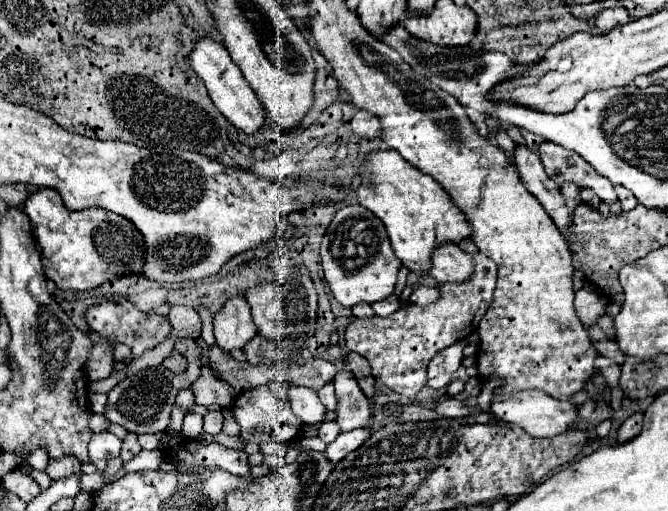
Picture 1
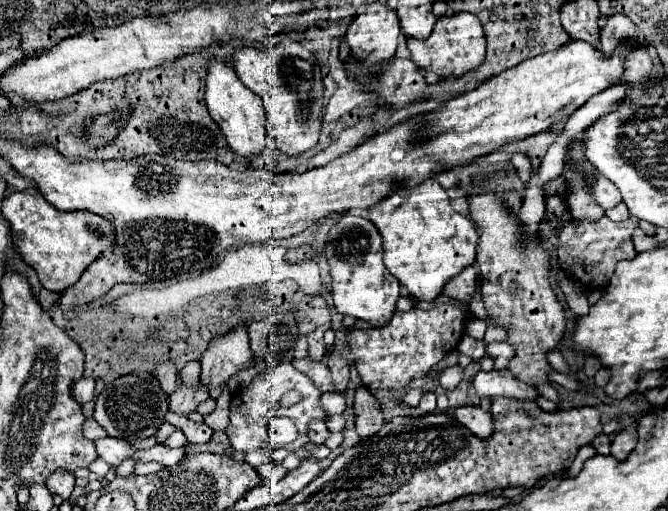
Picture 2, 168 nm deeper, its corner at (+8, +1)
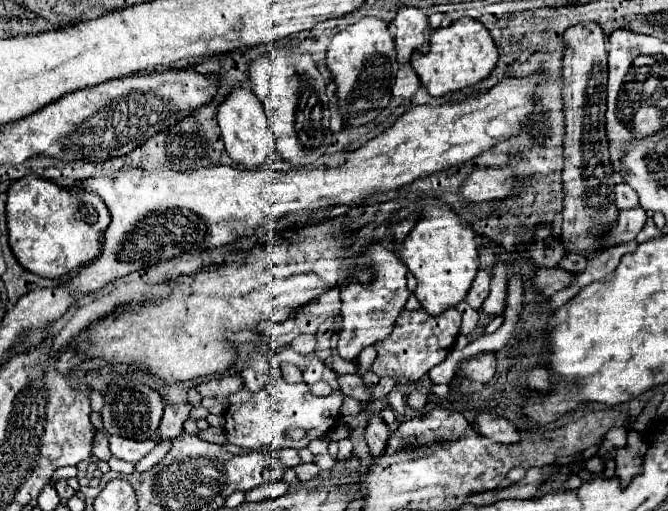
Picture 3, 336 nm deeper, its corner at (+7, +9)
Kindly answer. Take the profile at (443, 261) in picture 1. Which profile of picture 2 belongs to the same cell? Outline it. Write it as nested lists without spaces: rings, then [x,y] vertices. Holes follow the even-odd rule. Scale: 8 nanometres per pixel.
[[[476,265],[466,267],[460,275],[456,275],[456,277],[446,285],[444,295],[452,297],[452,299],[458,299],[458,301],[466,301],[466,303],[470,303],[474,291],[476,291],[476,281],[478,281]]]

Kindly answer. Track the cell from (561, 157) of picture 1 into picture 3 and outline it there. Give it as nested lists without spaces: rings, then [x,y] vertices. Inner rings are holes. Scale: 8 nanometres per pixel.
[[[617,183],[615,185],[615,203],[619,209],[631,209],[631,207],[639,205],[639,199],[627,183]]]

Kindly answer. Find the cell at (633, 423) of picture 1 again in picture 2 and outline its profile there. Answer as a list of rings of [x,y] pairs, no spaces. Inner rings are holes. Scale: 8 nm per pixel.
[[[628,427],[624,429],[622,433],[618,433],[612,441],[612,451],[610,455],[618,461],[624,461],[636,447],[636,441],[638,441],[638,433],[636,433],[636,427]]]

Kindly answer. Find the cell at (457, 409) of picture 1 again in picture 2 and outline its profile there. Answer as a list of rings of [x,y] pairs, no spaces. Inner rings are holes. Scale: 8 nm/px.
[[[458,407],[452,413],[452,417],[458,419],[458,423],[468,427],[480,439],[490,439],[490,435],[494,433],[494,417],[492,417],[492,413],[484,411],[480,407]]]

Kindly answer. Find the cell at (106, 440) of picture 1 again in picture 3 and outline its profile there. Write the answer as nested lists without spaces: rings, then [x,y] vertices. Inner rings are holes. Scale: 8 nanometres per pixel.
[[[111,435],[109,437],[109,447],[111,447],[111,453],[117,459],[137,463],[141,457],[151,453],[151,449],[155,447],[155,441],[153,439],[135,441],[135,439],[125,439],[125,437],[119,437],[119,435]]]

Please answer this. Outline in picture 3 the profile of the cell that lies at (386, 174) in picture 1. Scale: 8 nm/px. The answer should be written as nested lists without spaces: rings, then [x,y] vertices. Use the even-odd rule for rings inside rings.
[[[431,199],[431,205],[427,201],[411,201],[407,207],[393,211],[391,223],[401,223],[411,215],[415,215],[417,221],[403,241],[393,243],[393,251],[417,279],[415,297],[419,299],[421,307],[429,315],[439,315],[447,307],[455,307],[465,299],[471,279],[479,269],[475,233],[471,227],[459,221],[455,211],[439,207],[437,199]]]

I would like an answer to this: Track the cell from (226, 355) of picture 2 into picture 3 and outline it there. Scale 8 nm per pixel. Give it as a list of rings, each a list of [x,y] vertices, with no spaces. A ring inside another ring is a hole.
[[[231,373],[231,375],[223,375],[219,379],[211,379],[211,381],[203,381],[197,389],[203,397],[227,397],[229,393],[237,391],[243,387],[243,379],[239,373]]]

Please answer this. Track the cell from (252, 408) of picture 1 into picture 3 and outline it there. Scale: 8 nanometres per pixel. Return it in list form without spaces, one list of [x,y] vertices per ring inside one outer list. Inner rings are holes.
[[[305,355],[299,357],[299,367],[305,373],[303,383],[293,385],[287,381],[273,381],[267,383],[267,387],[263,387],[261,391],[255,391],[249,403],[241,403],[241,405],[231,405],[225,411],[225,435],[227,441],[239,447],[247,447],[247,449],[259,449],[263,445],[277,449],[277,447],[305,447],[311,439],[323,437],[339,419],[339,407],[343,403],[343,395],[337,389],[337,379],[335,373],[323,365],[323,361],[315,355]],[[315,381],[325,381],[329,385],[335,387],[335,391],[327,397],[315,397],[309,393],[309,385],[313,385]],[[289,427],[301,427],[305,429],[305,437],[301,441],[293,441],[285,435],[285,431]]]

